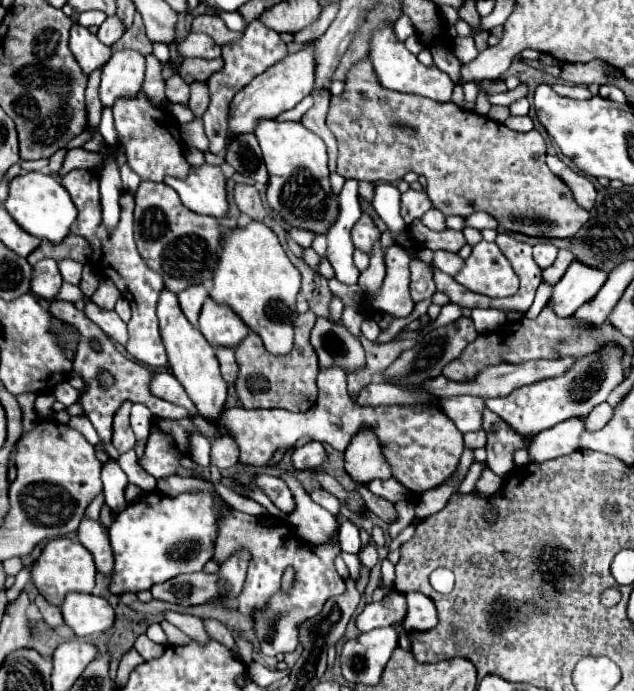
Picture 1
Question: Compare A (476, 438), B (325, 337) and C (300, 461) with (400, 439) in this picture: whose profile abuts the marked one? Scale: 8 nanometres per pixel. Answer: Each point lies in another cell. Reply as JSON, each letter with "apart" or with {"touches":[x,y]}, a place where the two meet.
{"A":{"touches":[463,440]},"B":{"touches":[335,366]},"C":{"touches":[320,441]}}

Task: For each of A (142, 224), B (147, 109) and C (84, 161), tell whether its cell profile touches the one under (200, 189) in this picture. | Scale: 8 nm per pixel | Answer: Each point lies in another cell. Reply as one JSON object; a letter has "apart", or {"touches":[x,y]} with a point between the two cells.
{"A":{"touches":[185,205]},"B":{"touches":[176,176]},"C":"apart"}

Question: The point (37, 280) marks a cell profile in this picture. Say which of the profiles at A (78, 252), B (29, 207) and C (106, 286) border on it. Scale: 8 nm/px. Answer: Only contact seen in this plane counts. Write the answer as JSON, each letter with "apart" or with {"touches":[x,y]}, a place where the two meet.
{"A":{"touches":[46,258]},"B":"apart","C":"apart"}

